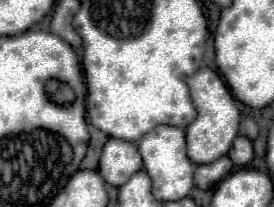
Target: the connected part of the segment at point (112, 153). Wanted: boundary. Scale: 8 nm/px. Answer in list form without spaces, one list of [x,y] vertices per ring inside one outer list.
[[[109,139],[105,143],[99,159],[99,173],[109,185],[125,185],[129,181],[129,175],[137,173],[141,167],[143,163],[137,145],[123,139]]]

